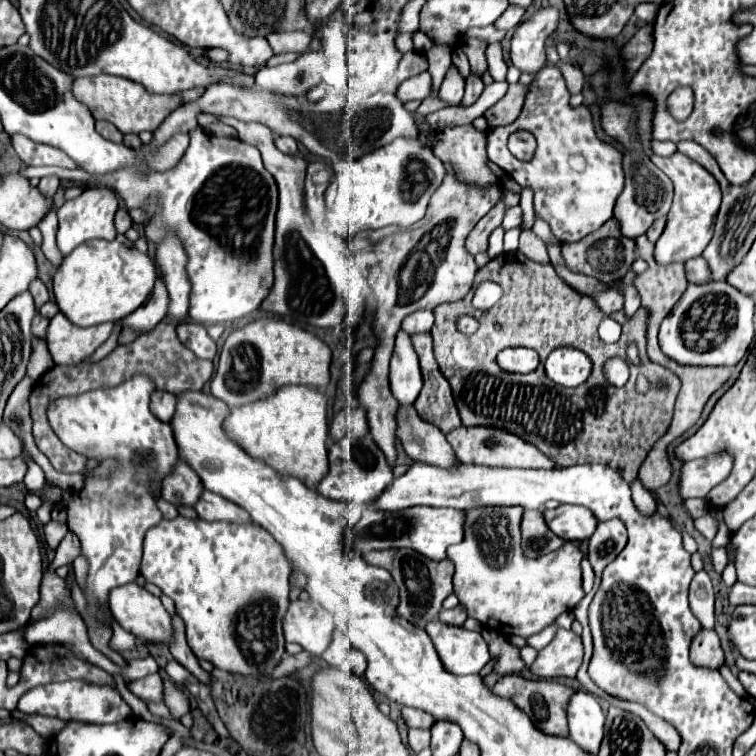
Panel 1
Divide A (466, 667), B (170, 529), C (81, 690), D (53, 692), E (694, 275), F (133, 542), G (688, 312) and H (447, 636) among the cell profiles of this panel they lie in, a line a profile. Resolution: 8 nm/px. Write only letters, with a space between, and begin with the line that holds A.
A H
B
C D
E
F
G

